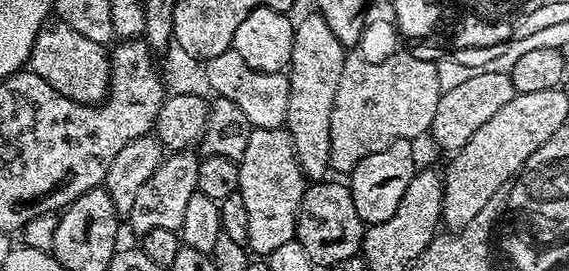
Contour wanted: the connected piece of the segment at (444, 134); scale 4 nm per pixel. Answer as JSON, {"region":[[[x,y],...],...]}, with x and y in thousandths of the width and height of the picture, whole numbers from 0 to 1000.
{"region":[[[842,255],[837,284],[822,284],[822,299],[801,314],[801,328],[777,339],[766,387],[766,432],[759,432],[754,509],[763,509],[786,565],[805,557],[824,520],[830,491],[837,491],[844,461],[851,461],[851,446],[859,446],[884,387],[893,387],[893,373],[900,373],[905,343],[895,273]]]}

